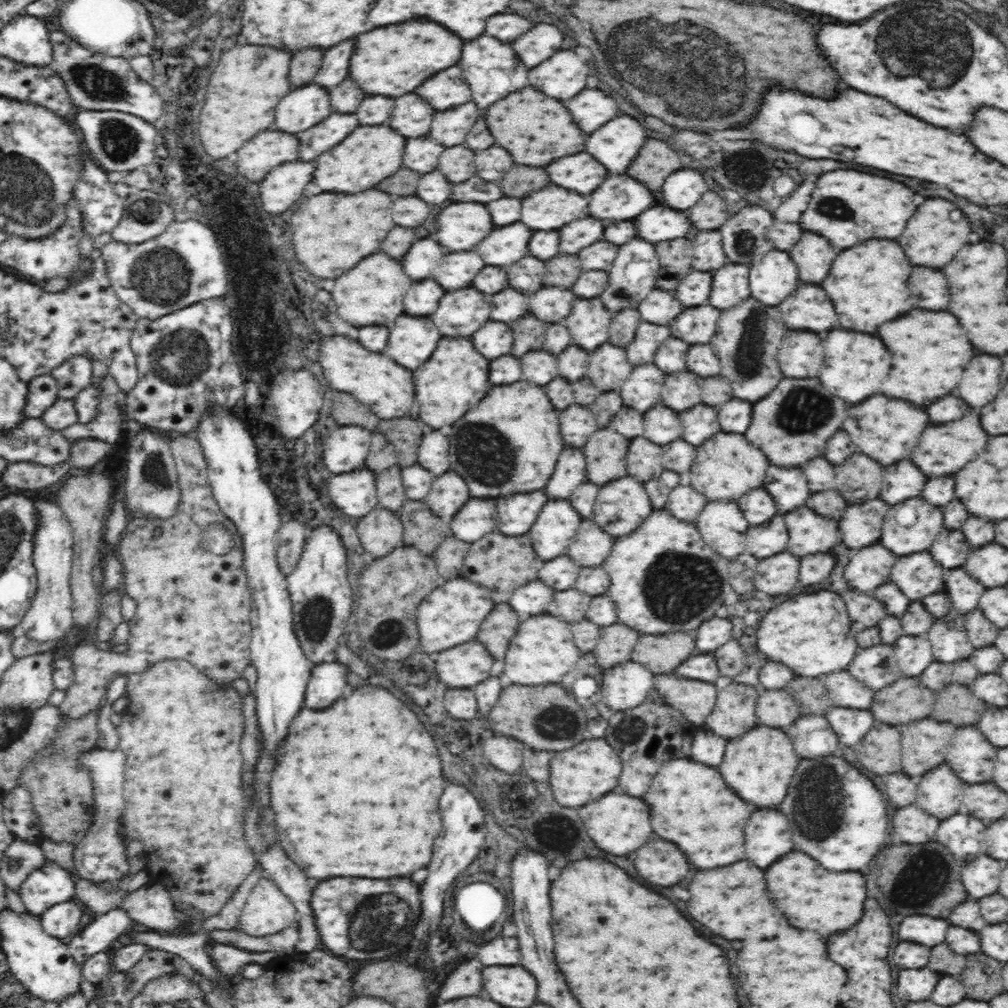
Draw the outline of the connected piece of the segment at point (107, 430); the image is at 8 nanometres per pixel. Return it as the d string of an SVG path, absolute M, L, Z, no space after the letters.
M108 373L100 379L95 380L97 387L100 389L98 412L96 418L82 424L76 422L68 428L60 431L64 438L72 440L77 439L95 439L104 442L113 443L120 438L122 422L126 419L119 405L118 393L121 392L115 378Z

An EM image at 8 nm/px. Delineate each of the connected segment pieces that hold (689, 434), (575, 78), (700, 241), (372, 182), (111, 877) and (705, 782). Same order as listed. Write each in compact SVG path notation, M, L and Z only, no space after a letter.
M700 404L700 406L694 406L694 408L678 414L678 416L682 422L684 440L694 444L694 446L700 446L704 440L708 440L716 432L720 432L716 410L710 406Z
M570 50L556 52L528 74L528 80L536 90L558 100L574 98L576 92L586 88L586 78L588 66L582 64Z
M718 230L700 231L696 238L692 236L693 244L696 244L696 258L691 262L696 270L716 270L726 262L723 251L721 234Z
M360 126L344 142L334 146L334 150L328 150L316 158L316 172L312 182L322 192L364 192L400 170L404 146L406 138L388 126Z
M94 748L92 752L86 752L79 756L81 766L85 768L93 778L93 811L92 826L87 830L83 840L79 844L82 847L76 856L98 856L101 858L96 868L90 872L92 881L108 884L116 880L123 880L128 874L128 853L126 840L120 838L118 826L121 824L122 810L124 808L123 787L125 784L126 755L120 748L106 750Z
M675 758L658 770L650 792L642 798L650 806L654 832L664 840L674 842L698 868L708 870L744 860L744 826L756 806L738 798L726 786L718 770Z

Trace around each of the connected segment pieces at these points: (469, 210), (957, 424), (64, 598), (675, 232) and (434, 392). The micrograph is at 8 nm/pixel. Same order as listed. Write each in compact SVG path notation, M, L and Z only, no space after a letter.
M462 202L446 206L436 220L438 228L434 240L440 246L460 252L460 250L474 250L476 244L486 238L494 224L484 204L478 202Z
M968 412L960 420L926 428L922 432L918 446L914 448L912 460L926 476L946 476L946 474L958 472L960 468L966 466L966 462L982 454L986 450L986 444L988 444L988 434L982 430L980 416L974 412Z
M34 500L33 505L38 519L38 526L34 533L34 569L38 578L37 592L26 611L20 626L22 634L38 640L48 642L64 637L65 633L75 626L73 620L73 598L69 584L74 552L73 532L62 509L50 500Z
M656 206L642 212L634 222L638 228L636 236L654 244L674 238L684 238L691 224L684 212L664 206Z
M442 338L430 360L414 370L414 384L418 416L422 422L432 428L446 424L452 426L466 414L466 410L474 408L486 396L488 360L474 348L470 338Z

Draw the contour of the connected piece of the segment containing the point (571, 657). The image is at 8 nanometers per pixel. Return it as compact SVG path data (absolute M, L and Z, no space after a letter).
M540 614L540 616L532 616L528 620L524 620L518 628L518 632L514 634L508 652L506 652L506 660L504 660L504 674L508 676L508 680L514 684L558 684L562 680L564 674L568 674L576 662L580 660L580 650L574 644L572 632L570 632L570 624L564 620L558 620L550 614Z

